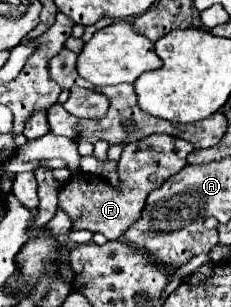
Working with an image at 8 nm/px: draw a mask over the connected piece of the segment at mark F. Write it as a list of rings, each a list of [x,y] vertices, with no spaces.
[[[152,134],[152,138],[146,138],[144,142],[132,142],[124,146],[119,160],[117,172],[122,180],[120,190],[112,190],[108,182],[96,174],[78,172],[60,190],[58,206],[70,216],[74,230],[102,232],[108,240],[118,240],[128,226],[140,218],[148,194],[154,188],[160,188],[164,180],[178,174],[186,166],[186,156],[192,150],[194,146],[190,142],[164,134]]]

